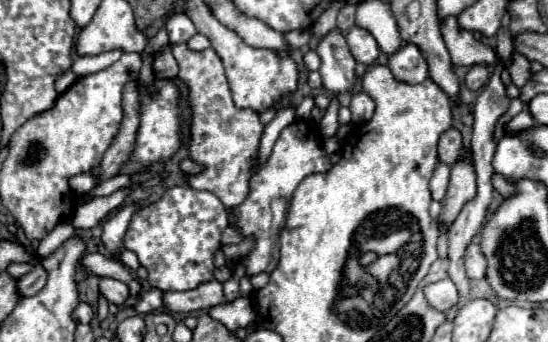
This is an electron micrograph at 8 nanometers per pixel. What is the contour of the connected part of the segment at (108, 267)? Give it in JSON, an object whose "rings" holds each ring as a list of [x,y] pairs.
{"rings":[[[94,251],[94,253],[84,253],[82,259],[80,259],[80,267],[82,267],[88,275],[112,277],[112,279],[124,281],[124,283],[128,283],[132,297],[140,295],[140,285],[130,277],[128,269],[126,269],[120,261],[116,261],[116,259],[112,259],[112,257],[106,257],[106,255],[98,253],[98,251]]]}

